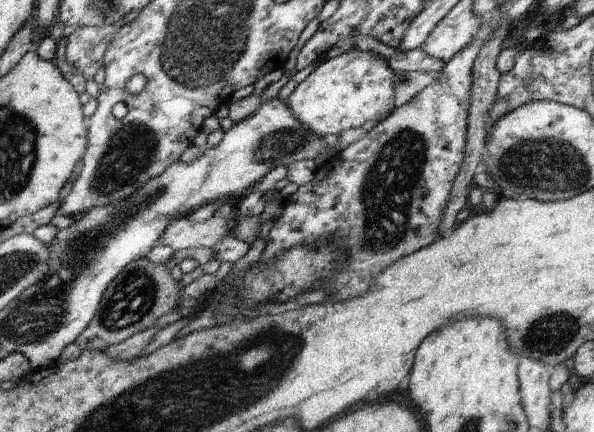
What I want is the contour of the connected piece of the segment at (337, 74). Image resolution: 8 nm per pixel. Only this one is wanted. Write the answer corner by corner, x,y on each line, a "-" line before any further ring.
353,47
345,54
329,60
325,59
317,64
315,70
297,86
297,90
285,101
297,120
303,122
309,130
313,130
321,138
334,140
345,130
359,128
369,120
378,120
379,116
383,118
383,114
390,115
395,111
395,86
397,82
395,72
381,56

